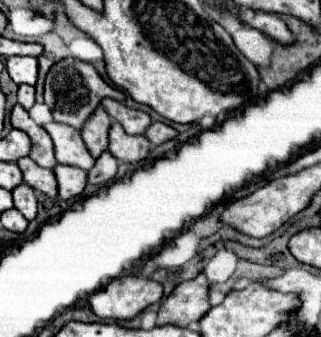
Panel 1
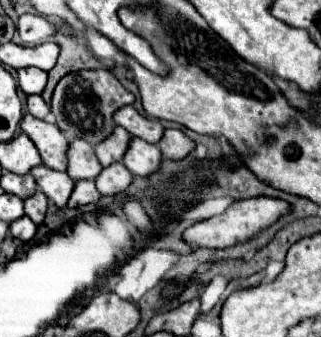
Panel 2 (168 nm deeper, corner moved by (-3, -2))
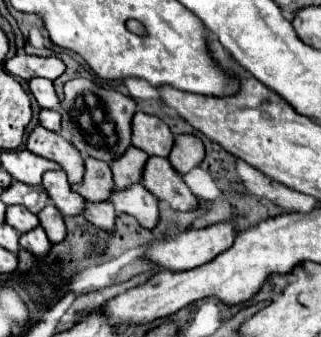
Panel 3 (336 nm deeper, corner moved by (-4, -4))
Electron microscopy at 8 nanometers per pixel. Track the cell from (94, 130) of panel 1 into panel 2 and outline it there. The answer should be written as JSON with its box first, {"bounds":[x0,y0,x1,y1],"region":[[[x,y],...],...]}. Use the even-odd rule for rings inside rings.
{"bounds":[96,126,132,166],"region":[[[116,126],[116,130],[112,130],[112,134],[96,146],[96,156],[98,156],[100,164],[110,166],[112,162],[120,162],[128,148],[130,138],[132,136],[122,126]]]}

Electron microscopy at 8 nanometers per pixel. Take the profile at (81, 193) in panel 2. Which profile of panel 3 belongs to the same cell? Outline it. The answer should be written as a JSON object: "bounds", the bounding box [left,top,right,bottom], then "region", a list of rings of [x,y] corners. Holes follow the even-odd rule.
{"bounds":[83,202,117,234],"region":[[[101,202],[101,204],[87,204],[83,216],[95,224],[97,228],[105,230],[107,234],[115,232],[115,218],[117,218],[117,210],[113,208],[111,202]]]}

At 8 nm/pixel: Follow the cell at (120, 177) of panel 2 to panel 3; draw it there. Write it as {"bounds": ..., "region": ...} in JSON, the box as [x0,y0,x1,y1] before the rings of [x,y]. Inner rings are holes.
{"bounds":[111,184,159,230],"region":[[[133,184],[127,190],[115,190],[111,202],[119,212],[135,216],[147,230],[153,230],[159,222],[159,200],[141,184]]]}

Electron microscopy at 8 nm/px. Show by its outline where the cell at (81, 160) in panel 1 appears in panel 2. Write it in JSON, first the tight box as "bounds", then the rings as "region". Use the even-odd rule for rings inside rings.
{"bounds":[66,138,102,180],"region":[[[74,138],[68,144],[66,156],[68,156],[68,170],[66,172],[72,180],[82,180],[82,178],[94,180],[102,170],[100,162],[94,154],[94,148],[80,138]]]}

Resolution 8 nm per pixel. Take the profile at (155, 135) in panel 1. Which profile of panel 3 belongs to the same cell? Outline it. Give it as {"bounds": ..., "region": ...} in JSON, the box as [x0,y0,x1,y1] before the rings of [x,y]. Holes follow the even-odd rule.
{"bounds":[169,134,205,174],"region":[[[181,134],[175,138],[175,146],[169,154],[169,162],[179,174],[187,174],[191,168],[199,166],[203,158],[205,158],[205,148],[199,138],[191,134]]]}

